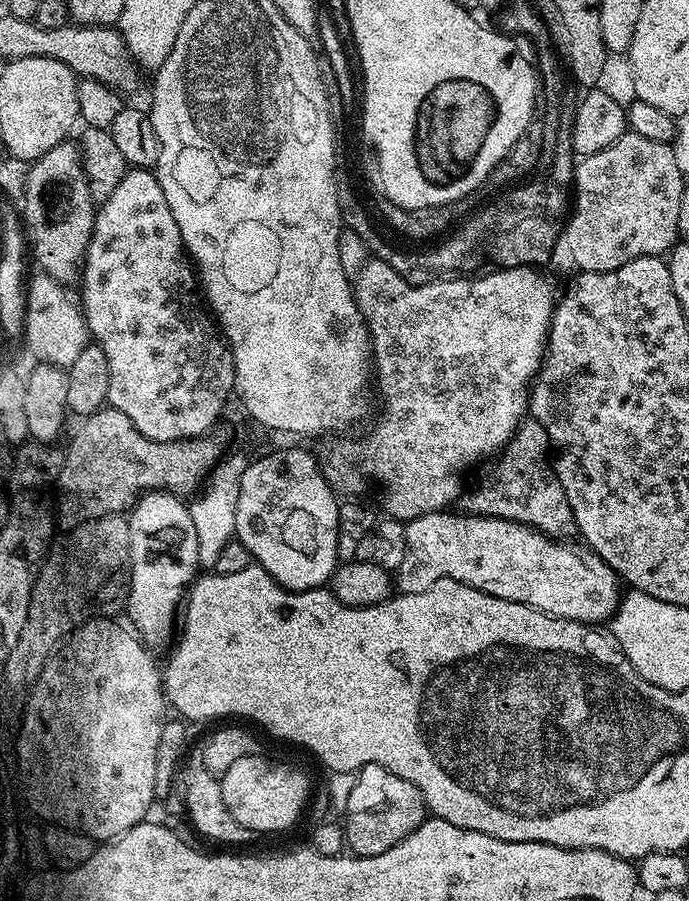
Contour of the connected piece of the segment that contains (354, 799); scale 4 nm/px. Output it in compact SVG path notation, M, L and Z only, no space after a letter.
M367 764L355 773L357 781L350 793L346 815L346 844L354 856L386 854L390 846L398 846L426 819L422 790L406 778L398 778L390 770L377 764Z

